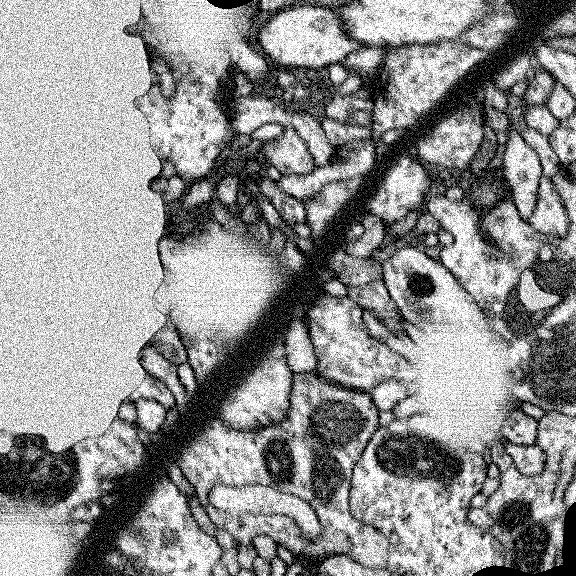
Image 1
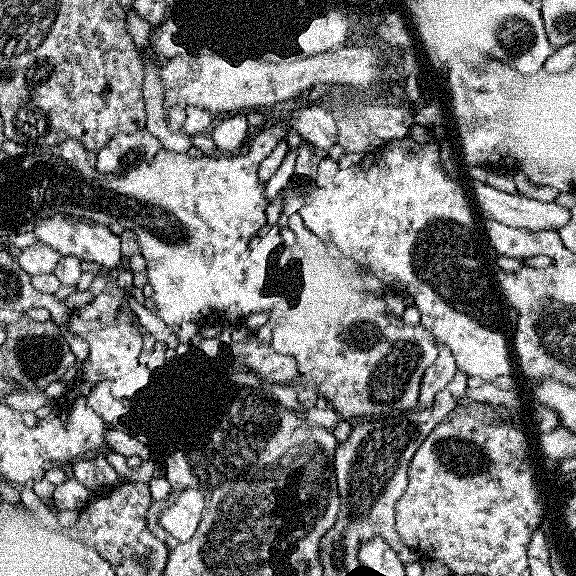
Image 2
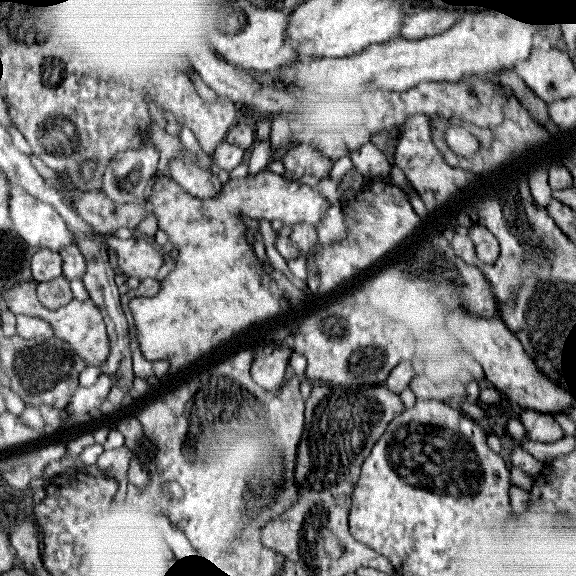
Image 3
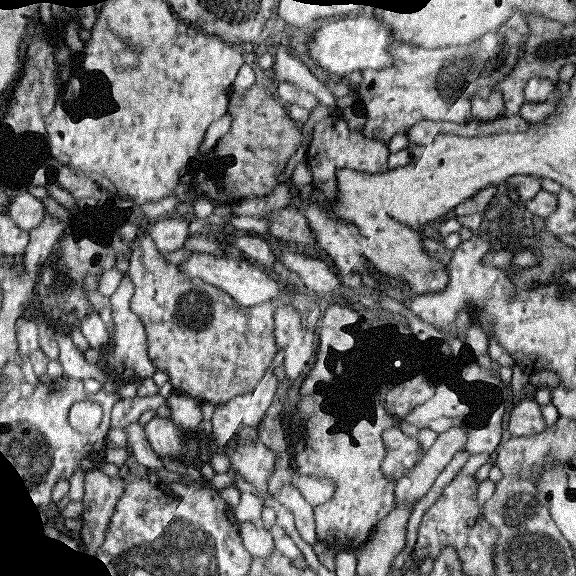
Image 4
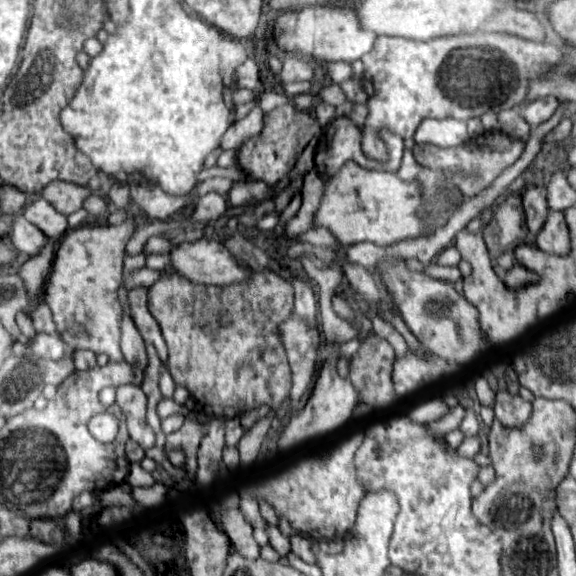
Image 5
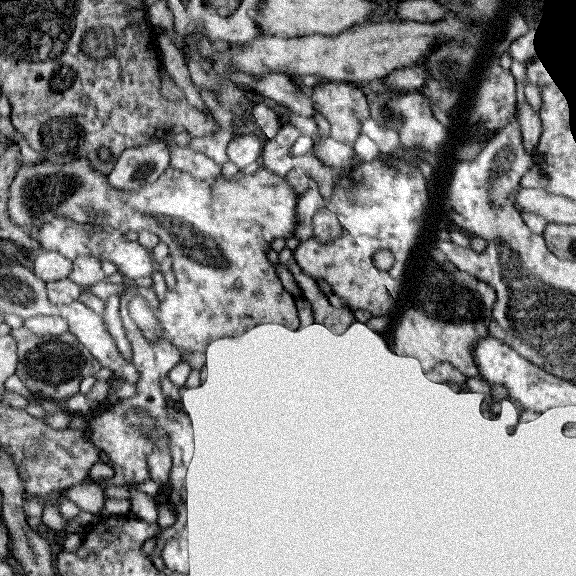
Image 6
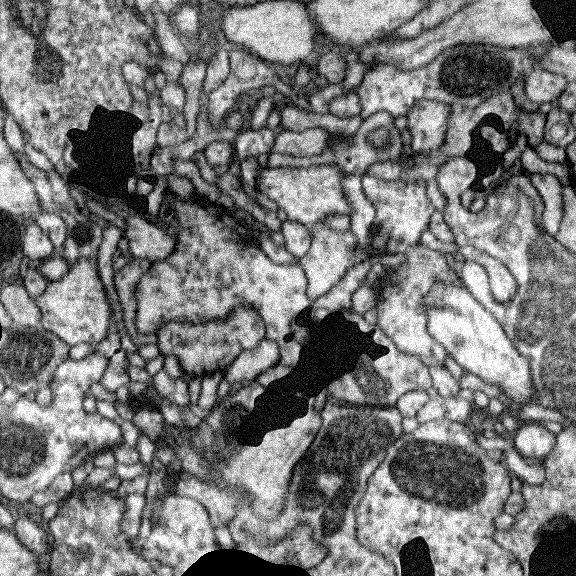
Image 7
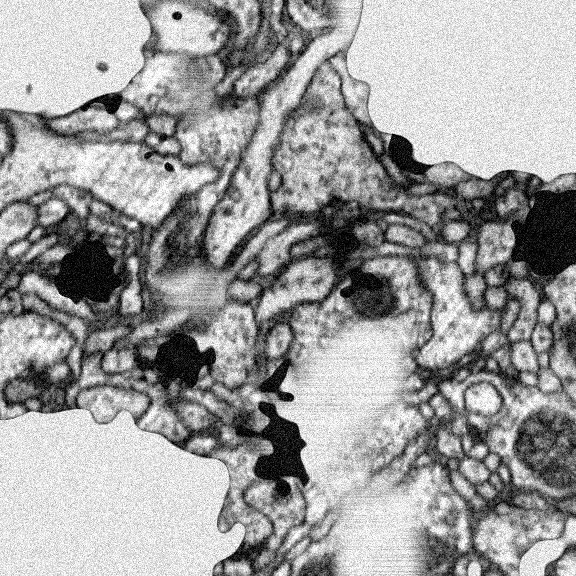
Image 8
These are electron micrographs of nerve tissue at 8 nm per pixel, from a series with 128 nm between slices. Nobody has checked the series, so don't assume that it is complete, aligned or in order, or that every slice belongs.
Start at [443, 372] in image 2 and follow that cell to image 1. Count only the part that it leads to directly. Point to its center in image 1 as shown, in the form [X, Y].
[389, 394]

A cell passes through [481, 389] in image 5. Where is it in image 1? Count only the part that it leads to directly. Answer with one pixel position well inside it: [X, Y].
[526, 514]

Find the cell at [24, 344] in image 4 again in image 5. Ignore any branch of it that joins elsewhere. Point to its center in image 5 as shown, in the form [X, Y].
[42, 317]

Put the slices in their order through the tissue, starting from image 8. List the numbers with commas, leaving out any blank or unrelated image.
8, 4, 5, 1, 7, 3, 6, 2

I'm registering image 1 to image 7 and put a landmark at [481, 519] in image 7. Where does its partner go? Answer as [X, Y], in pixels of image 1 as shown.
[468, 508]

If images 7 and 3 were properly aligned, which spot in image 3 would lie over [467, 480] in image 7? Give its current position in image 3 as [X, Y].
[460, 467]

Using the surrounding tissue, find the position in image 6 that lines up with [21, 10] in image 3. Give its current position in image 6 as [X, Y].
[33, 22]

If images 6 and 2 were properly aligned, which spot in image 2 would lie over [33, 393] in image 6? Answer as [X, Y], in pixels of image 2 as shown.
[12, 386]

